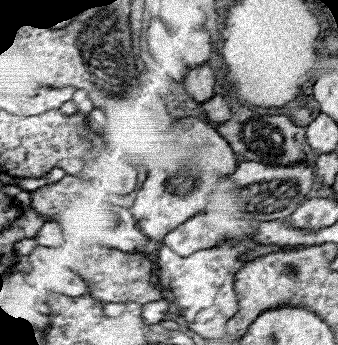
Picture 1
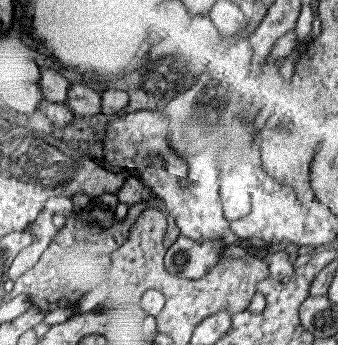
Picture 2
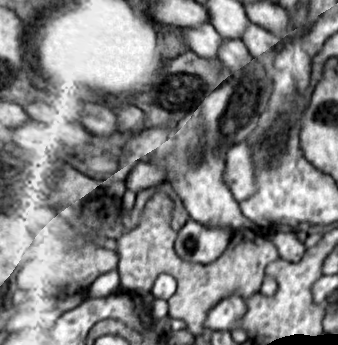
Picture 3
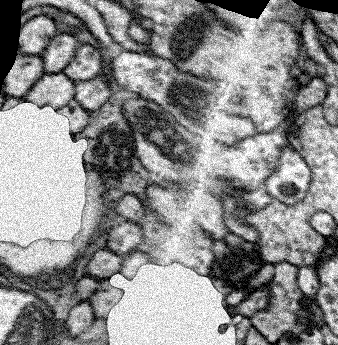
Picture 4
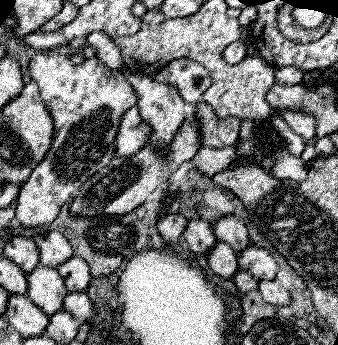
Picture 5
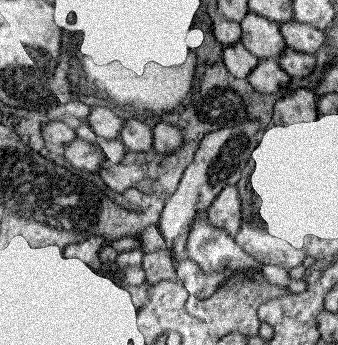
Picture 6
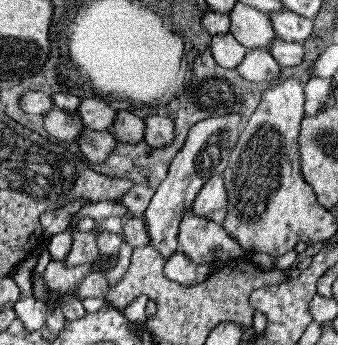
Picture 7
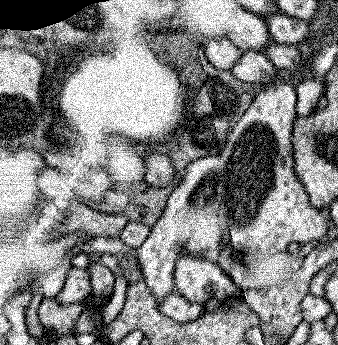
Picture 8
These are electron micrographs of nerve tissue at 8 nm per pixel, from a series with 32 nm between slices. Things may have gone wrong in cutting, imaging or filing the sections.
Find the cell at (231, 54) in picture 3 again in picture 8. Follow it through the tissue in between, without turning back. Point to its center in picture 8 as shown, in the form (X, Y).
(254, 68)

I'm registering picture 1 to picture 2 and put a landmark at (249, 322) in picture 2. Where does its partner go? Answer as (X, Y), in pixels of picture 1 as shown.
(91, 313)

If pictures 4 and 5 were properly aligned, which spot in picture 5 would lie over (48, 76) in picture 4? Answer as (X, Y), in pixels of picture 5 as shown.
(32, 293)

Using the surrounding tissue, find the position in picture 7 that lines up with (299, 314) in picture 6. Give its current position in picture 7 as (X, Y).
(289, 300)

